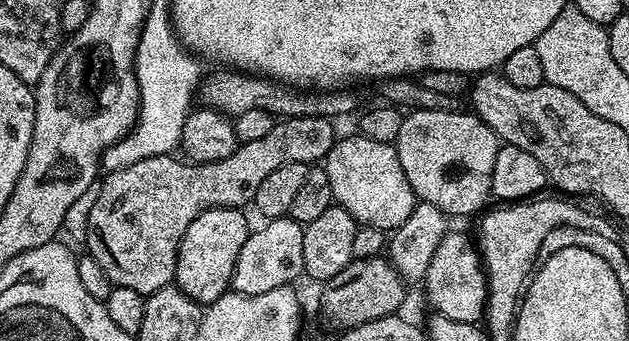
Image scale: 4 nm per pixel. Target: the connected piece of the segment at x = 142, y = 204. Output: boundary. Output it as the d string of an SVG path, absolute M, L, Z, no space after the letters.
M301 116L300 118L284 118L276 121L275 126L265 132L261 140L249 140L242 143L233 152L233 156L225 156L225 160L216 162L194 163L175 158L171 154L153 156L145 160L137 160L137 164L129 164L129 168L112 170L98 183L97 201L89 212L87 225L86 253L92 254L105 268L105 276L115 286L133 288L133 292L149 295L161 288L172 285L175 276L175 265L179 255L179 245L185 236L185 228L201 216L201 212L211 210L214 206L233 206L243 208L254 203L257 188L281 164L319 164L326 159L337 140L336 123L321 116Z

